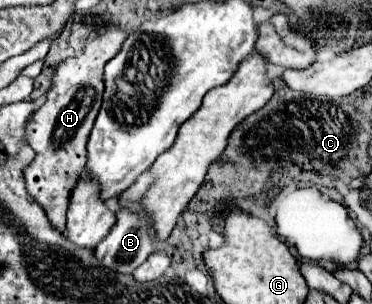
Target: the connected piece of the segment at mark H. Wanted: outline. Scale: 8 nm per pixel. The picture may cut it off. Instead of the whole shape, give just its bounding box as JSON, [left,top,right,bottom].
[23,29,127,231]

